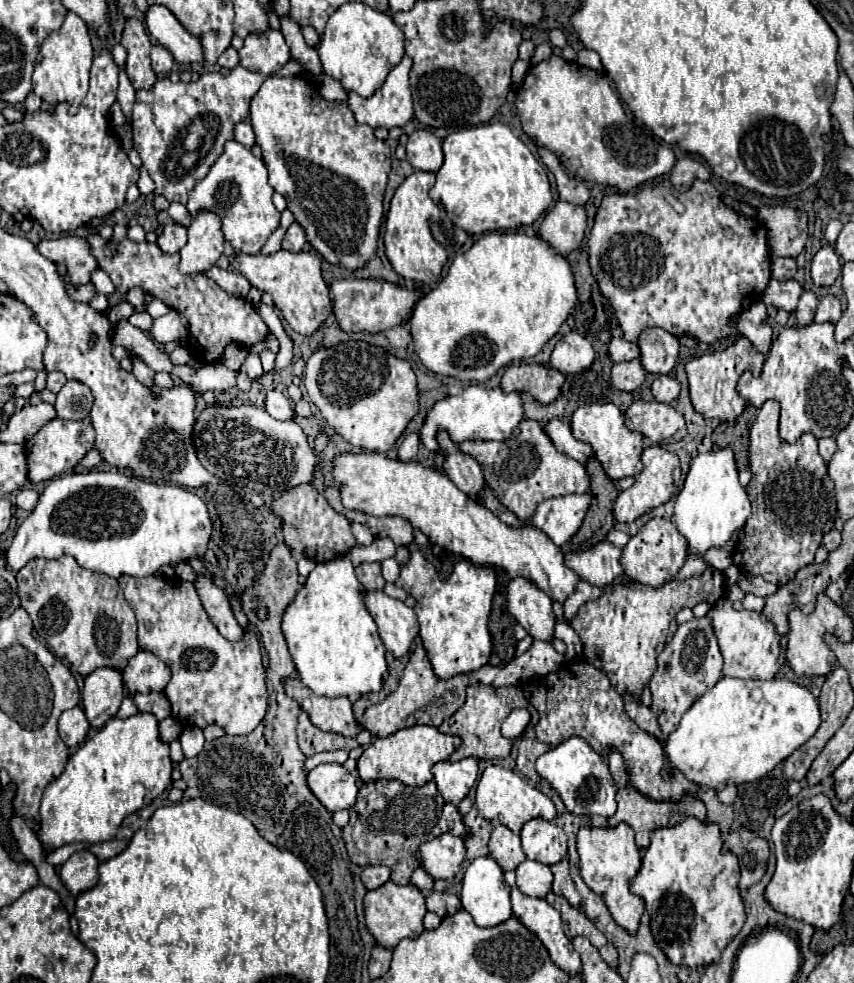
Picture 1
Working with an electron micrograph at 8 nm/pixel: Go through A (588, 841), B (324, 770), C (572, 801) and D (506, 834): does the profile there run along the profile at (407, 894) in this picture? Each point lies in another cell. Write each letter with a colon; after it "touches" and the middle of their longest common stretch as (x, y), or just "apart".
A: apart
B: apart
C: apart
D: apart

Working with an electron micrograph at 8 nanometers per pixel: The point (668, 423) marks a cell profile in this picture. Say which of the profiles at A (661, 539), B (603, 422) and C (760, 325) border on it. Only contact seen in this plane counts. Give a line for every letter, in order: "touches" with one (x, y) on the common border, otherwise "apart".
A: apart
B: touches (630, 429)
C: apart

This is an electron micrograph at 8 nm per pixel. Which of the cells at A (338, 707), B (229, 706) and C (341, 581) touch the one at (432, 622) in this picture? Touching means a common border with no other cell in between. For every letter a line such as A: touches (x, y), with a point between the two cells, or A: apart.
A: apart
B: apart
C: apart

